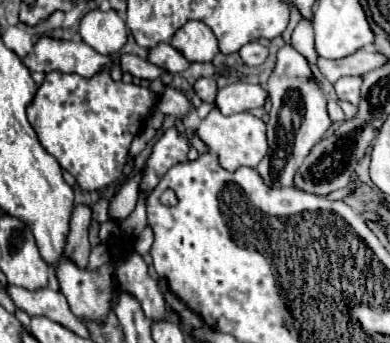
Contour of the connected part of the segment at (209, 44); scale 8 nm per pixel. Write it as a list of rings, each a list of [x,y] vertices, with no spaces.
[[[189,20],[183,24],[183,28],[171,38],[171,44],[181,50],[189,62],[211,62],[219,52],[215,34],[201,20]]]

